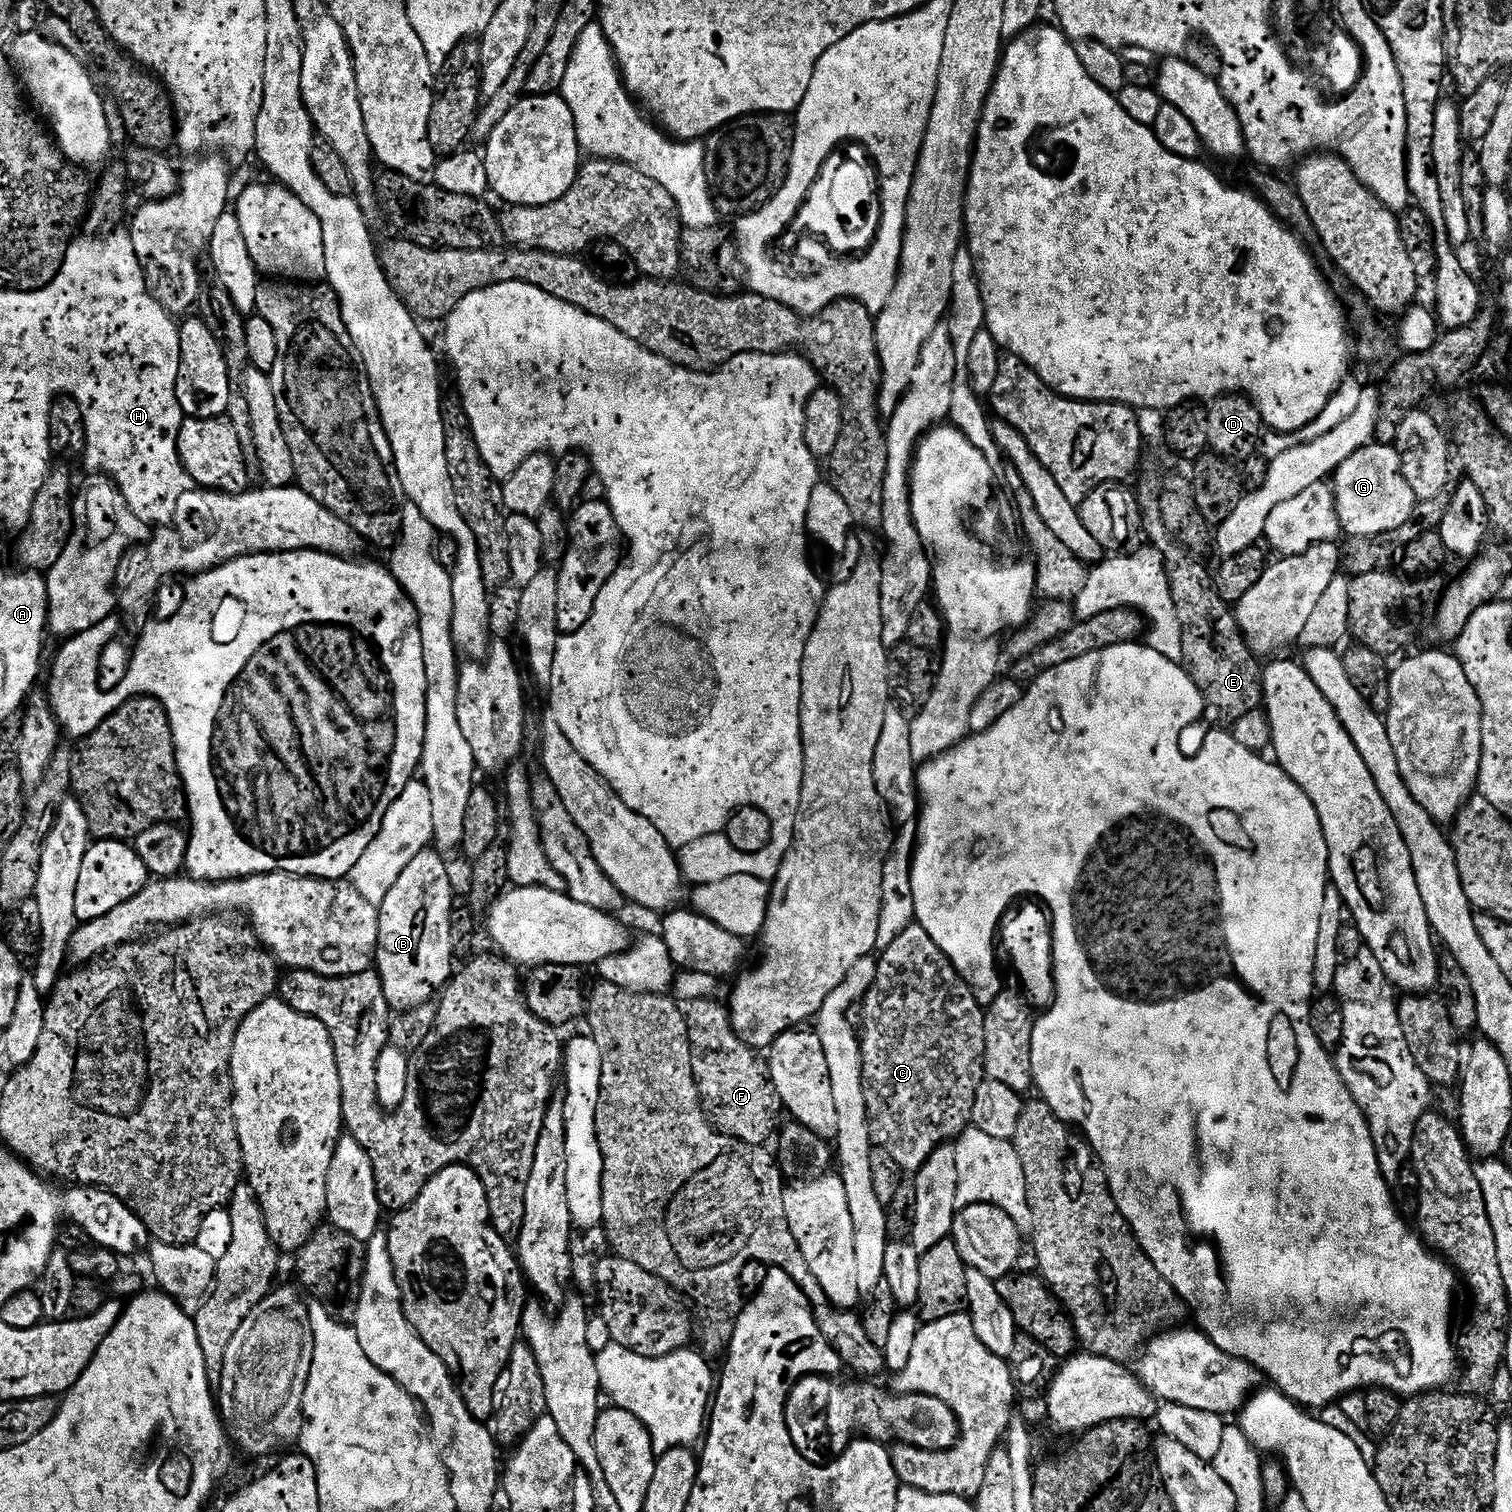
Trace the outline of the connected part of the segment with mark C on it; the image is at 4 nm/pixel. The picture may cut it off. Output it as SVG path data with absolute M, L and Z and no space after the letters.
M915 922L879 953L876 977L864 995L863 1004L865 1026L858 1035L870 1138L873 1145L886 1150L905 1173L915 1174L936 1148L955 1141L971 1125L974 1094L978 1094L978 1086L986 1078L985 1009L974 998L950 958L942 954L934 938Z

